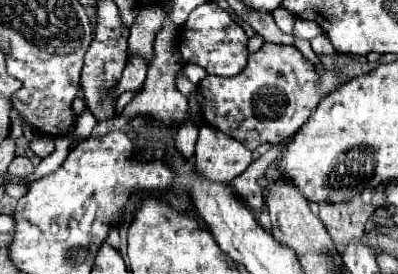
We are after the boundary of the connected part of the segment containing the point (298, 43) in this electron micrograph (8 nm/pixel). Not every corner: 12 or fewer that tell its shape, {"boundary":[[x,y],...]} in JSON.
{"boundary":[[294,36],[294,46],[312,62],[320,64],[310,42]]}

